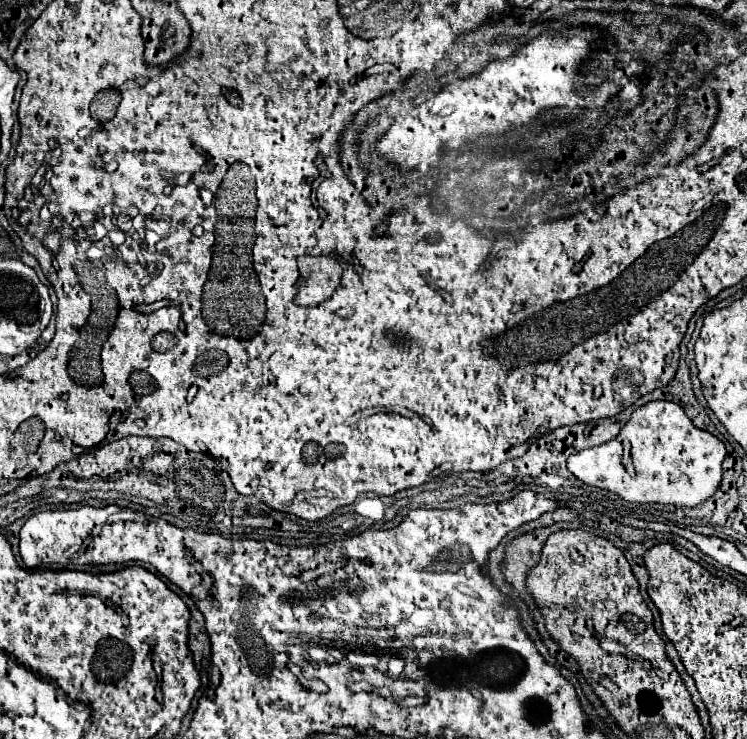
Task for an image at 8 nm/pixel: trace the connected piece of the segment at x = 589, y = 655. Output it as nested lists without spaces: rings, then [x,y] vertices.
[[[585,530],[553,532],[543,546],[541,562],[529,572],[527,590],[533,594],[541,614],[545,616],[547,630],[559,646],[579,662],[587,682],[617,684],[625,658],[637,658],[637,662],[649,662],[649,666],[665,670],[665,640],[655,632],[653,614],[639,592],[637,578],[631,572],[627,558],[617,546],[613,546],[613,542]]]

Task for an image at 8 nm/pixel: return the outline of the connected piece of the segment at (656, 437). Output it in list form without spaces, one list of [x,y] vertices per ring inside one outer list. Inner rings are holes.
[[[649,402],[637,408],[631,418],[633,476],[627,473],[621,462],[623,448],[609,448],[605,444],[570,456],[567,461],[569,472],[581,482],[611,490],[630,503],[697,506],[715,494],[725,458],[725,444],[719,438],[695,428],[683,408],[675,402]]]

